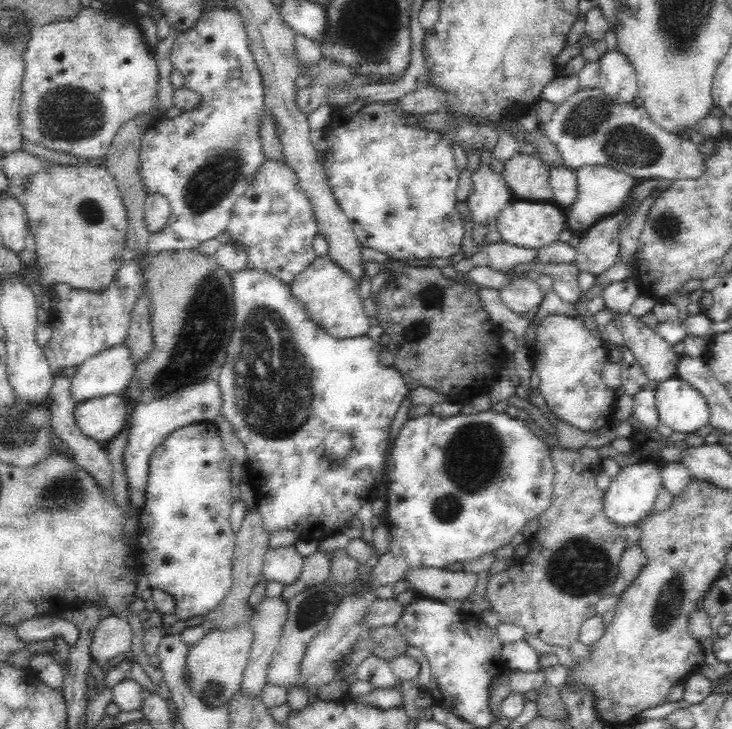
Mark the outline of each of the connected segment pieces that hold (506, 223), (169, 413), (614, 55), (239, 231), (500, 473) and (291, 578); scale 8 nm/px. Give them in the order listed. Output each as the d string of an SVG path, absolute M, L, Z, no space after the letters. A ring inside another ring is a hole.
M513 199L501 210L496 220L496 228L501 234L501 240L524 248L538 249L552 244L558 241L559 234L566 227L564 208L555 202L548 203L548 201Z
M211 376L206 380L198 380L194 384L186 384L162 398L147 399L135 404L129 420L132 428L128 434L128 446L124 452L124 473L126 473L127 499L139 510L145 501L145 490L148 482L148 462L154 450L167 436L177 428L200 421L214 421L221 414L221 398L217 378Z
M618 48L606 51L600 58L600 74L597 87L602 90L607 98L618 103L632 103L637 95L637 74L630 61L619 51Z
M266 161L249 179L248 190L234 203L227 224L231 240L241 244L247 252L247 268L267 272L287 285L291 283L317 257L312 248L318 225L308 197L299 187L296 171L285 161ZM274 202L282 202L284 208L274 210Z
M490 409L476 414L457 414L456 416L438 416L434 413L427 413L418 418L408 419L398 432L398 436L391 448L392 458L390 458L387 474L387 495L385 497L385 511L387 512L385 524L388 525L392 540L390 550L378 558L375 567L371 570L371 575L363 590L368 590L370 586L393 586L398 580L405 578L406 571L412 567L434 567L443 568L454 562L471 562L472 560L486 553L493 553L502 548L505 544L510 544L515 534L522 533L522 529L530 520L538 518L549 507L551 496L553 495L554 463L548 454L545 439L536 436L529 429L526 421L519 420L518 417L510 417L508 413L491 412Z
M295 544L267 548L263 558L262 574L266 581L274 580L284 586L294 584L300 576L304 557Z

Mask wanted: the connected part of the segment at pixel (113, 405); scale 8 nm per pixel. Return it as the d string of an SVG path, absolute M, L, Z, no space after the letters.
M107 395L76 404L74 421L86 436L104 444L122 430L128 414L122 396Z

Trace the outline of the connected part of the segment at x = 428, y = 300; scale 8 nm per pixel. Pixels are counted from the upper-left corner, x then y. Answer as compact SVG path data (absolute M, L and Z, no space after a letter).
M389 262L389 279L378 291L375 299L376 316L374 321L382 327L385 334L390 337L390 341L386 344L387 350L394 354L394 364L392 368L398 370L402 375L403 380L410 390L419 387L426 387L445 395L450 399L457 400L459 398L468 398L473 394L488 393L491 387L500 380L500 374L505 370L508 364L508 354L502 348L501 343L498 340L498 334L496 332L489 332L485 329L484 321L489 319L489 314L482 305L482 299L478 296L478 293L474 290L470 290L466 284L462 284L454 279L446 278L438 267L432 265L427 266L410 266L406 262Z

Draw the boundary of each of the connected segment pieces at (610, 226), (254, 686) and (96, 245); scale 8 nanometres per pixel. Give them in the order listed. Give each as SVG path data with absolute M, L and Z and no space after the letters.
M604 217L581 234L574 263L582 272L599 275L619 261L620 217Z
M282 596L266 597L253 608L255 613L249 620L253 630L253 641L239 688L244 695L260 697L262 688L267 684L267 666L281 639L280 632L286 622L288 604Z
M93 163L55 164L28 175L23 180L24 191L21 197L27 218L27 230L35 238L36 266L40 270L38 287L48 287L56 283L69 284L73 289L88 289L100 292L109 286L118 267L128 255L126 248L127 212L123 195L115 178L103 165Z

